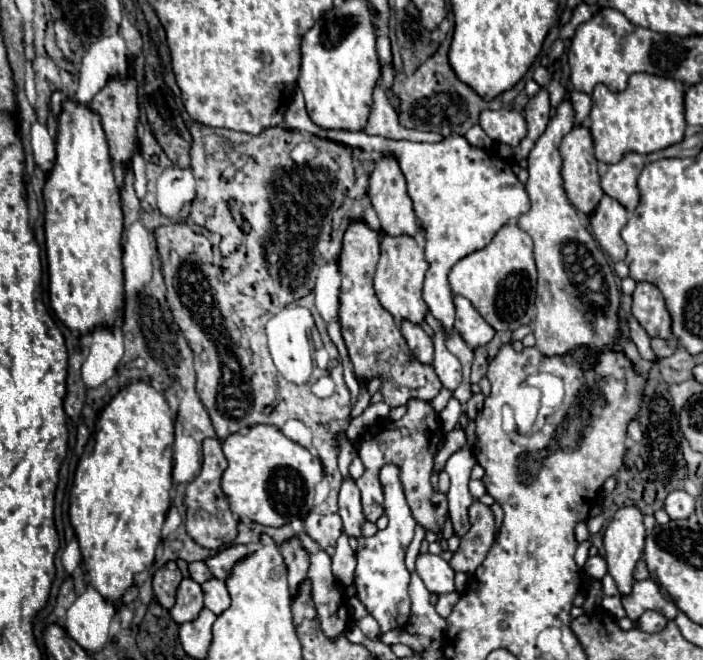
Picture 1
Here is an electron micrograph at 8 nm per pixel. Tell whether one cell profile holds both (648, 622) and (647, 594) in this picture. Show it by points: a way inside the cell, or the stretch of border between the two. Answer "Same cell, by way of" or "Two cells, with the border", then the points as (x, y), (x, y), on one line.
Two cells, with the border (636, 621), (649, 610), (656, 610), (670, 619), (670, 621)

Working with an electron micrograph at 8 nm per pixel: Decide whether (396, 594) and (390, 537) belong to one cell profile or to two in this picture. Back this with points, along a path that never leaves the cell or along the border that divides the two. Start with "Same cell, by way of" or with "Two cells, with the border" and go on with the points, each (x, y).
Same cell, by way of (390, 566)

